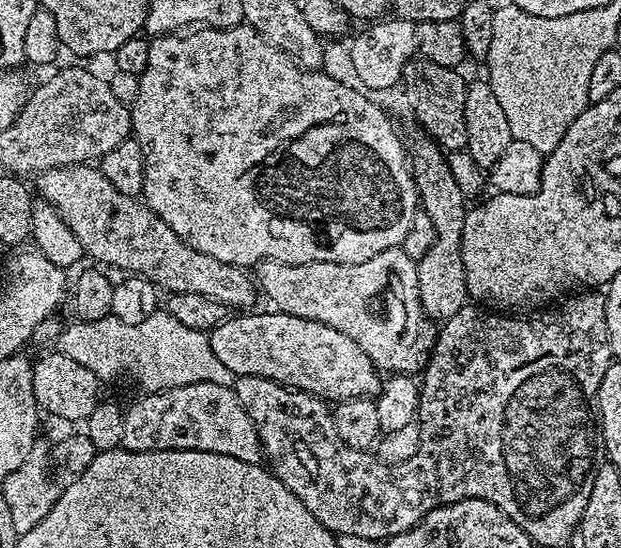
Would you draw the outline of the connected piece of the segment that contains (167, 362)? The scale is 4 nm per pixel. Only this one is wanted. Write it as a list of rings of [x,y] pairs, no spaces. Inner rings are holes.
[[[158,308],[142,324],[122,324],[122,320],[111,316],[102,320],[90,320],[89,322],[69,321],[61,329],[58,339],[59,353],[70,356],[70,360],[78,360],[78,364],[86,364],[90,372],[94,372],[101,383],[108,384],[115,380],[119,374],[125,374],[128,378],[133,378],[144,392],[154,390],[165,390],[166,388],[178,388],[182,384],[222,384],[232,386],[234,375],[222,360],[218,360],[218,355],[210,344],[208,334],[203,330],[186,328],[179,320],[174,320],[174,316],[168,314],[167,309]]]

